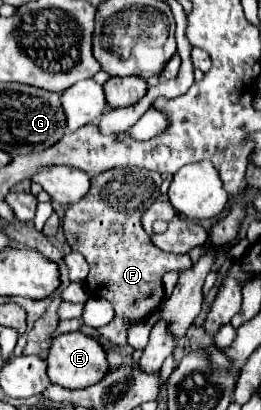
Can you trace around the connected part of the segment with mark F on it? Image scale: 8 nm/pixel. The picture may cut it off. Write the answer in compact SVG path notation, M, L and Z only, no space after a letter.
M142 168L108 170L106 174L92 178L90 194L86 194L82 202L70 206L62 220L66 242L74 252L84 252L84 258L90 264L90 274L86 278L90 296L104 298L114 306L114 320L98 328L98 334L114 346L126 346L128 328L146 320L160 308L164 300L164 272L192 266L188 254L160 250L142 228L142 214L158 198L162 184L160 176L158 180L152 180L150 176L152 172Z

